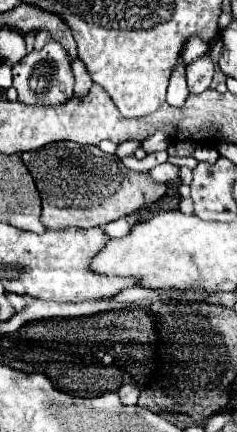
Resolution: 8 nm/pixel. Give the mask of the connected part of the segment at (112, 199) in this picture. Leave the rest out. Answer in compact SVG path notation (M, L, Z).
M62 141L22 153L20 157L42 197L42 225L46 229L102 227L158 201L166 193L166 185L150 179L150 173L126 169L116 155L108 155L96 145Z

